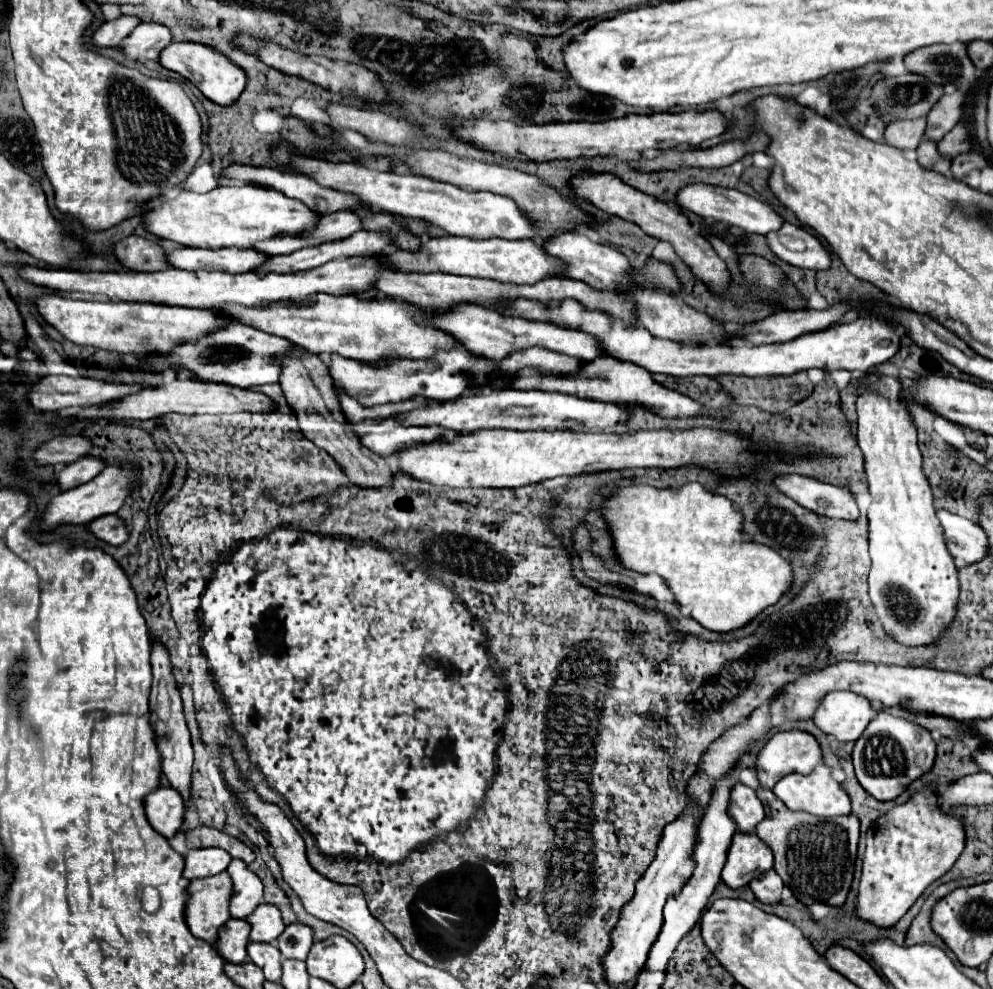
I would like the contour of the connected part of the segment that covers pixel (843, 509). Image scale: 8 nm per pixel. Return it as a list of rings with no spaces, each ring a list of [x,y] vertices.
[[[782,474],[772,480],[772,484],[782,492],[788,494],[794,502],[800,506],[820,514],[820,516],[830,516],[830,518],[848,518],[856,520],[860,518],[858,506],[854,496],[834,484],[826,484],[808,476],[800,474]]]

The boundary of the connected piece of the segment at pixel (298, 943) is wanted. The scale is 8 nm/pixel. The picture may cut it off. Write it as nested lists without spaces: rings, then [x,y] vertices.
[[[300,922],[286,926],[286,930],[278,936],[278,948],[284,958],[306,960],[312,944],[314,944],[312,928]]]

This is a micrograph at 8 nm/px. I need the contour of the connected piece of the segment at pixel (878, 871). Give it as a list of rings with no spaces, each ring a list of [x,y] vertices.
[[[920,790],[916,792],[906,804],[892,808],[888,814],[878,818],[872,828],[868,830],[866,838],[866,854],[862,862],[862,878],[860,878],[860,888],[858,888],[858,902],[856,902],[856,912],[860,918],[870,920],[878,926],[892,926],[896,924],[906,910],[918,900],[918,896],[944,874],[960,852],[964,850],[964,824],[960,818],[952,818],[936,802],[936,792],[932,790]]]

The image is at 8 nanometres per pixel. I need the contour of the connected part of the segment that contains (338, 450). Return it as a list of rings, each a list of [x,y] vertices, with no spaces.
[[[294,348],[290,352],[290,356],[284,358],[284,362],[282,362],[280,386],[284,390],[288,404],[292,406],[292,410],[298,416],[302,434],[308,440],[312,440],[318,448],[326,450],[332,458],[336,458],[336,462],[344,468],[344,472],[348,474],[352,484],[362,486],[362,488],[378,488],[378,486],[390,484],[392,474],[398,470],[396,460],[382,458],[382,456],[370,452],[366,446],[362,446],[362,442],[350,430],[350,424],[346,422],[346,418],[340,410],[340,404],[338,404],[338,398],[336,398],[336,392],[332,386],[332,378],[328,378],[328,368],[316,354],[310,354],[304,348]]]

